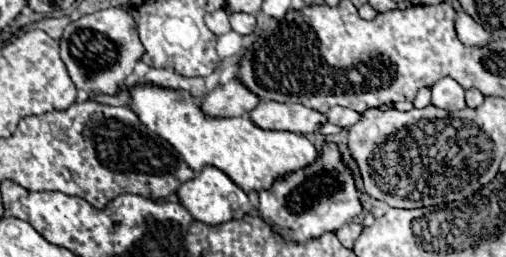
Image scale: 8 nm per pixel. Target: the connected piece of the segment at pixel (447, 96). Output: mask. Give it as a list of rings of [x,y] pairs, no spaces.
[[[443,78],[439,80],[433,88],[433,104],[443,110],[463,110],[465,108],[465,90],[453,80],[453,78]]]

